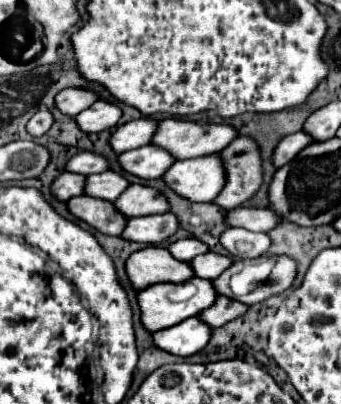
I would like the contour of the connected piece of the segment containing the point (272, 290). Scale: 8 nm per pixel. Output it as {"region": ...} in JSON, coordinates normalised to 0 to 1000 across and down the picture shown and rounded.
{"region":[[[804,636],[804,661],[798,661],[798,700],[786,710],[757,715],[751,725],[727,725],[698,735],[698,745],[721,750],[721,755],[745,755],[762,745],[792,740],[798,730],[821,730],[839,715],[856,710],[862,691],[868,691],[868,671],[874,671],[874,651],[856,636]]]}

